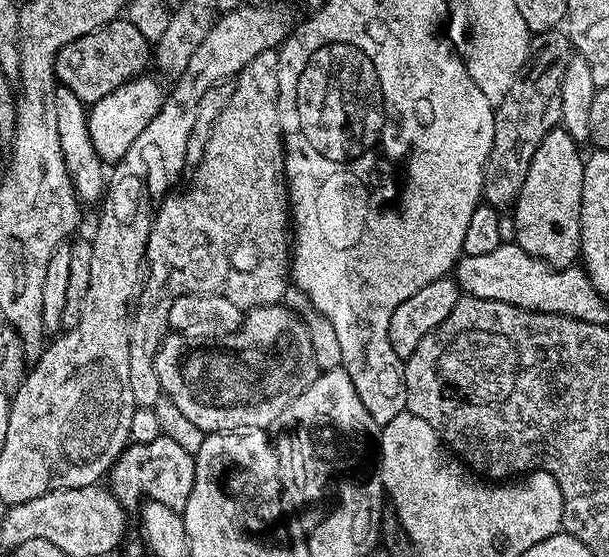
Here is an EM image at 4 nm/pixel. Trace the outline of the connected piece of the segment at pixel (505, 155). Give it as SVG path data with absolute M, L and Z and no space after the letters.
M565 29L545 30L531 37L530 54L516 80L512 80L512 88L508 88L504 100L494 111L492 152L488 152L482 185L485 205L510 208L518 201L524 176L528 176L528 164L532 164L540 140L561 123L560 84L564 84L564 71L571 57L570 36Z

